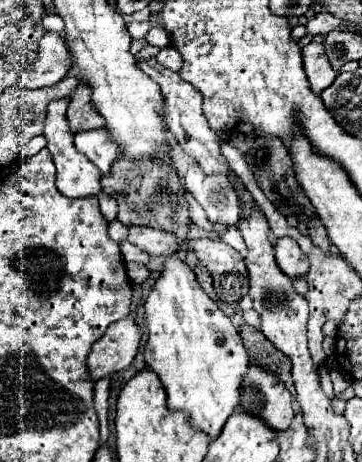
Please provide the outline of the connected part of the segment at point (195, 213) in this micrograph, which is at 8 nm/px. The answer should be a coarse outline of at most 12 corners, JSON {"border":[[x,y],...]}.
{"border":[[190,192],[184,194],[190,219],[206,231],[224,231],[222,225],[212,225]]}

